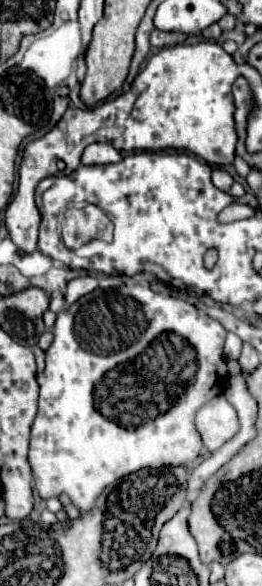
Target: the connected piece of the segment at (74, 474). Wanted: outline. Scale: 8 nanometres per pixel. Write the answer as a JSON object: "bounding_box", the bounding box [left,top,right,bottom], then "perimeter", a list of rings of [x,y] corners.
{"bounding_box":[30,285,228,511],"perimeter":[[[122,285],[118,289],[96,289],[84,297],[80,297],[76,303],[66,307],[62,313],[58,313],[56,325],[54,325],[54,343],[46,351],[46,369],[42,375],[38,375],[40,383],[40,399],[38,399],[38,415],[32,423],[30,433],[30,467],[34,471],[34,485],[42,499],[58,497],[66,493],[70,501],[82,511],[90,511],[98,495],[104,491],[106,485],[112,481],[118,481],[134,471],[140,471],[144,467],[178,467],[178,465],[190,465],[202,451],[202,439],[194,427],[194,415],[196,411],[208,403],[210,399],[223,394],[228,384],[226,359],[224,359],[224,339],[226,329],[212,317],[202,317],[198,309],[182,299],[176,299],[172,295],[160,295],[154,293],[150,287],[142,285]]]}

